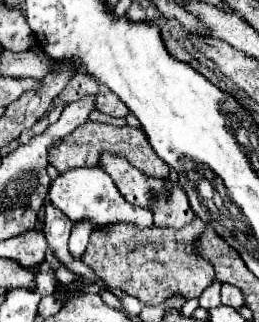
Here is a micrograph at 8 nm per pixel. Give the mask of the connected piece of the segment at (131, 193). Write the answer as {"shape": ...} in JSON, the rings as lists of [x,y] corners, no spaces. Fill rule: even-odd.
{"shape":[[[102,153],[96,167],[104,169],[114,179],[114,185],[118,187],[118,191],[122,193],[122,197],[128,203],[132,203],[136,207],[150,209],[154,213],[154,225],[182,229],[186,223],[190,223],[194,219],[194,211],[192,211],[192,207],[186,199],[186,193],[182,191],[182,187],[178,183],[174,187],[170,187],[170,191],[166,191],[166,181],[164,179],[154,179],[154,177],[142,175],[142,171],[138,171],[132,163],[128,163],[128,159],[120,157],[120,155],[114,155],[114,153]]]}

